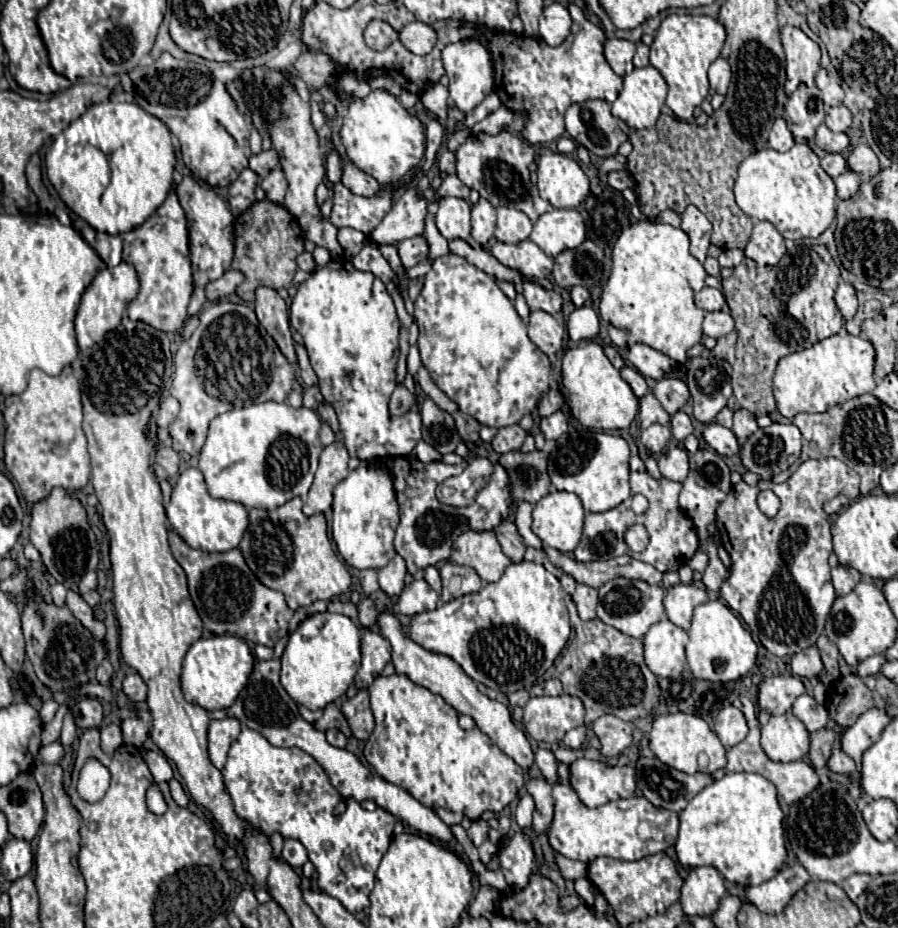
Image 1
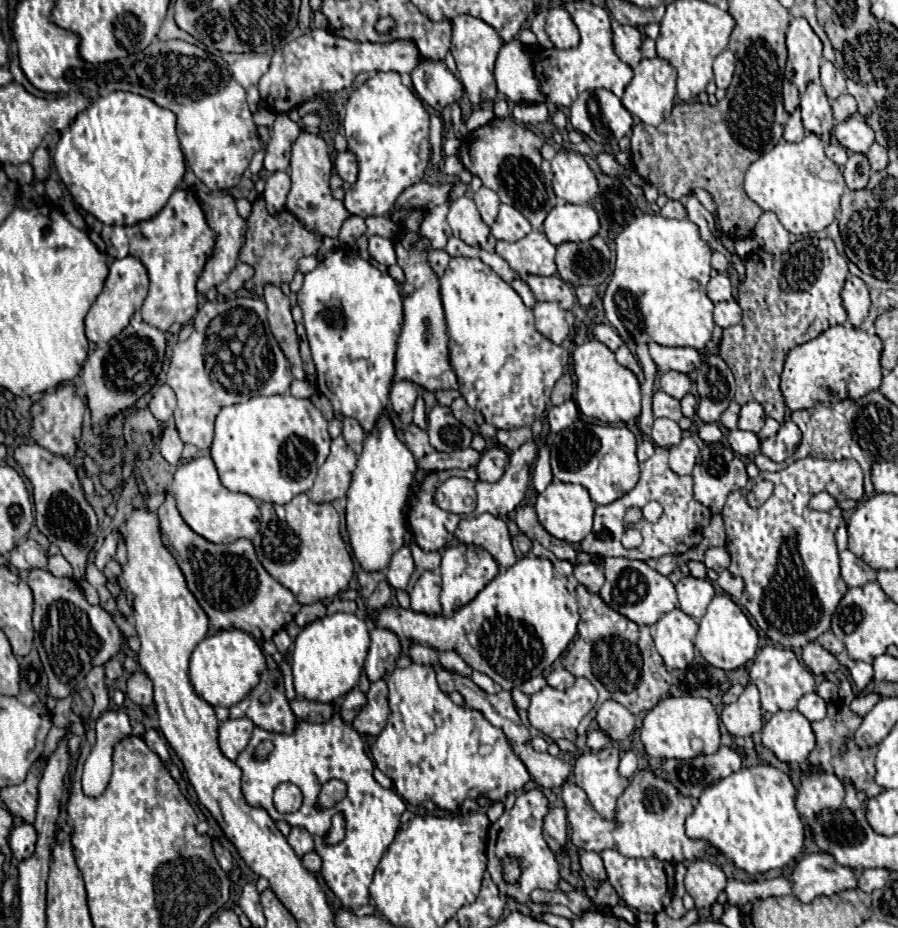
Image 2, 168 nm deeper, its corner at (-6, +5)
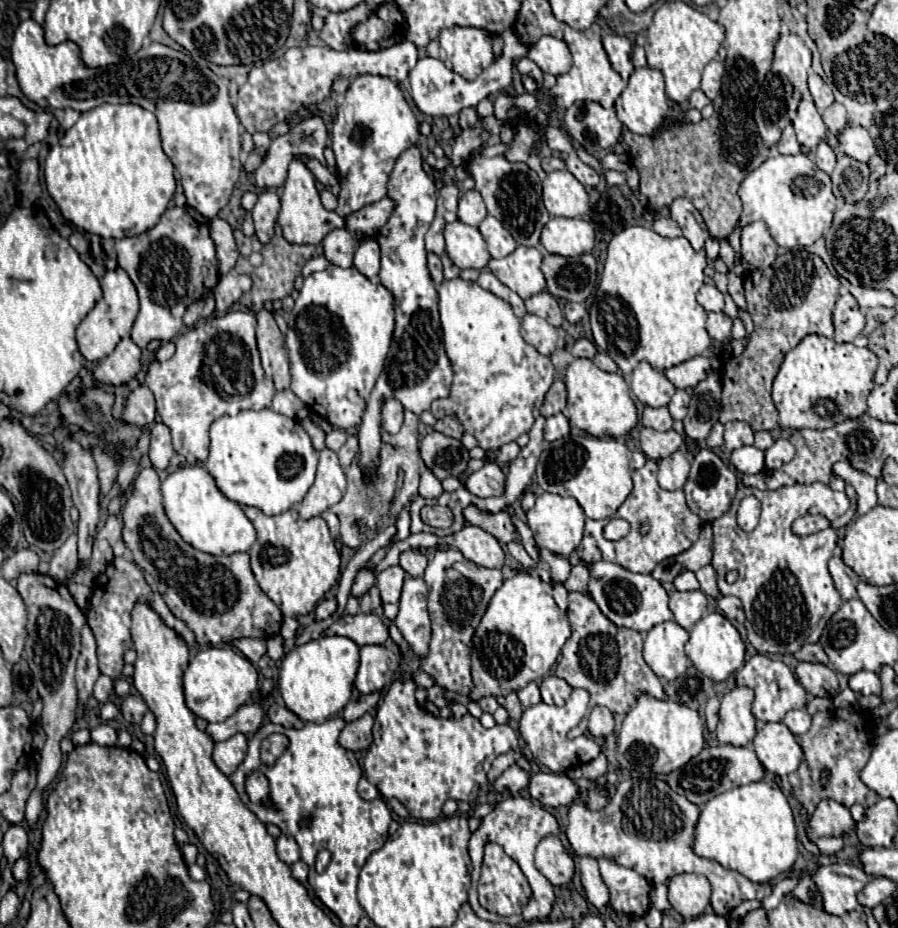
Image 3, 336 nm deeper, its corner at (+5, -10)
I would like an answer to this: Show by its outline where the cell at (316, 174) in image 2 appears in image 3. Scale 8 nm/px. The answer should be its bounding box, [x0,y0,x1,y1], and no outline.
[277,159,345,245]

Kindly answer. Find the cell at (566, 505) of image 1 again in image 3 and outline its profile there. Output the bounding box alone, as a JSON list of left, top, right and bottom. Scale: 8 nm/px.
[527,493,585,557]

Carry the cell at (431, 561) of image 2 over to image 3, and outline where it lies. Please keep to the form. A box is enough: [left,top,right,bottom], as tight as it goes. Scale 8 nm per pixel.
[399,551,427,577]

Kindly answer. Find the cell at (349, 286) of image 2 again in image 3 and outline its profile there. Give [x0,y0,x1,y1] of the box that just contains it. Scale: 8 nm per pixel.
[287,265,393,431]

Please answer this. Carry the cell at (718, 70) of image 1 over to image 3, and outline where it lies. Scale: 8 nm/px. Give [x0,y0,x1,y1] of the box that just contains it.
[701,59,725,99]

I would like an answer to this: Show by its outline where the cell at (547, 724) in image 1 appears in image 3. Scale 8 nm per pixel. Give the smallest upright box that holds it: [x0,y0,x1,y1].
[519,689,601,773]

